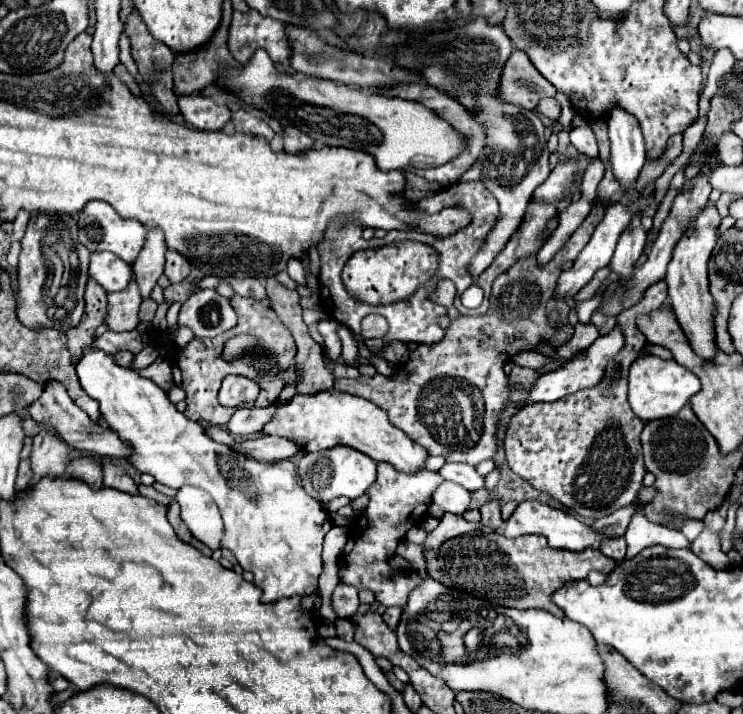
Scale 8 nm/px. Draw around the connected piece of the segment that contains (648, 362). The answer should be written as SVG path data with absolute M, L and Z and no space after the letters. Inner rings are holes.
M644 355L644 357L638 357L630 367L628 401L630 401L632 411L642 421L674 417L684 405L688 405L690 397L694 397L698 391L700 391L698 377L686 367L678 365L674 359L664 361L656 355Z

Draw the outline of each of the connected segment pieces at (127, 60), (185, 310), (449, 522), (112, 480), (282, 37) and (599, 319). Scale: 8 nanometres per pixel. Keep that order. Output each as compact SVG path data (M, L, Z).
M122 32L119 39L119 50L120 62L126 67L132 76L136 76L138 74L138 67L131 55L130 40L124 32Z
M216 289L196 291L180 309L178 325L186 325L198 337L216 337L232 329L238 321L230 299L218 295Z
M444 513L444 517L440 519L440 525L428 535L424 547L438 547L442 541L446 541L450 537L458 537L458 535L464 535L470 531L480 531L480 529L484 529L482 521L472 523L472 521L466 521L462 515Z
M106 463L102 465L102 473L104 473L104 485L114 487L114 489L122 489L128 493L138 493L136 491L136 483L132 481L132 477L116 463Z
M254 9L246 13L234 11L228 31L228 47L232 57L240 63L246 63L256 49L266 49L272 61L288 61L290 57L284 23L264 17Z
M596 309L594 313L592 313L592 323L598 327L598 331L604 335L604 333L608 333L614 325L616 325L616 319L614 317L610 317L610 315L606 315L606 313L602 313L600 309Z

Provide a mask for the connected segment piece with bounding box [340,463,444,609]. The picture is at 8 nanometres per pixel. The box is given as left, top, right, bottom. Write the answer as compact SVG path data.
M378 463L378 479L366 491L370 503L360 519L354 519L350 525L348 545L344 547L340 559L346 561L346 569L340 569L340 581L354 585L356 589L374 591L376 599L384 607L406 607L410 591L423 582L415 571L395 571L390 569L386 559L394 555L396 545L404 539L406 531L420 523L424 513L432 503L432 493L444 479L438 473L418 469L416 473L404 473L394 469L390 463Z

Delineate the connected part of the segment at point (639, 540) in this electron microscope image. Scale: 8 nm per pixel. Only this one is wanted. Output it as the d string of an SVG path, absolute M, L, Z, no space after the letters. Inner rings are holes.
M636 501L634 507L636 507L636 511L634 511L630 525L626 529L626 535L624 535L624 539L628 543L628 553L626 553L624 561L630 560L636 553L640 553L640 549L652 547L652 545L666 545L668 548L690 547L688 539L682 537L680 533L672 539L672 531L668 527L648 521L640 501Z

